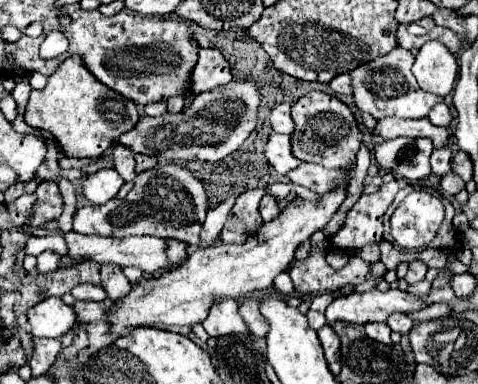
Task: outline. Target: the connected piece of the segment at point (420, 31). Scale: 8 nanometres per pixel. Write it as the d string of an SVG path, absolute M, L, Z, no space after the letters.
M430 17L414 21L412 25L398 25L398 31L396 31L396 41L398 41L398 47L402 49L422 47L426 41L432 41L432 39L446 45L448 51L452 53L456 53L462 47L460 37L456 37L452 29L438 27Z

